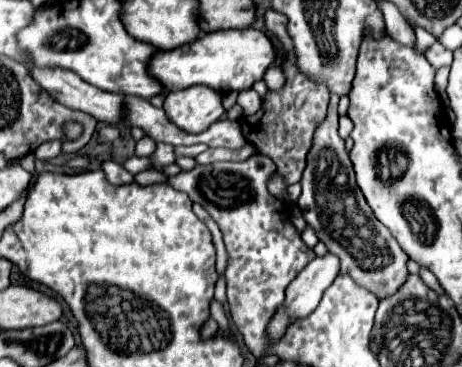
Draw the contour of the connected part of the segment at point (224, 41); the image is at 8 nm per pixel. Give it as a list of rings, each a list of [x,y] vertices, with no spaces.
[[[251,27],[247,29],[229,29],[205,33],[197,43],[181,47],[177,51],[161,51],[149,59],[149,71],[161,79],[165,91],[181,91],[191,85],[209,85],[215,91],[243,91],[253,87],[255,81],[263,79],[263,73],[275,61],[275,49],[269,37]]]

